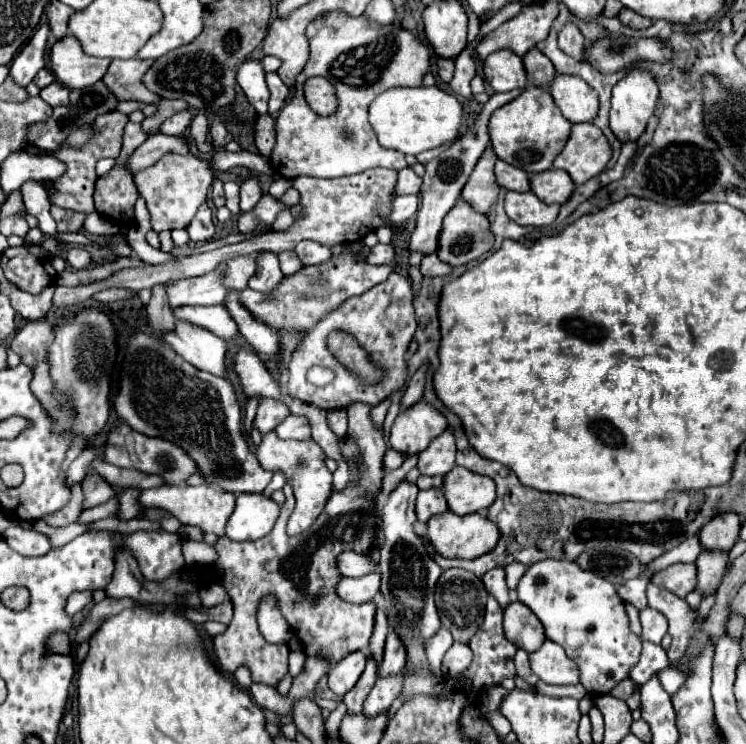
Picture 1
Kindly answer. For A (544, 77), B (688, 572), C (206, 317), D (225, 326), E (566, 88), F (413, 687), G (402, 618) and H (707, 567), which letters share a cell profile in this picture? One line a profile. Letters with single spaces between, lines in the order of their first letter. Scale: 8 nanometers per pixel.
A
B
C D
E
F G
H

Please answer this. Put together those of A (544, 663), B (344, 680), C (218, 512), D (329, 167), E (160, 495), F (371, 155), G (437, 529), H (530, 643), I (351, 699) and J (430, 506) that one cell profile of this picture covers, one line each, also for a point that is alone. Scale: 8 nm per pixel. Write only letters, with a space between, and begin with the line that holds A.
A
B
C E
D F
G
H
I
J

